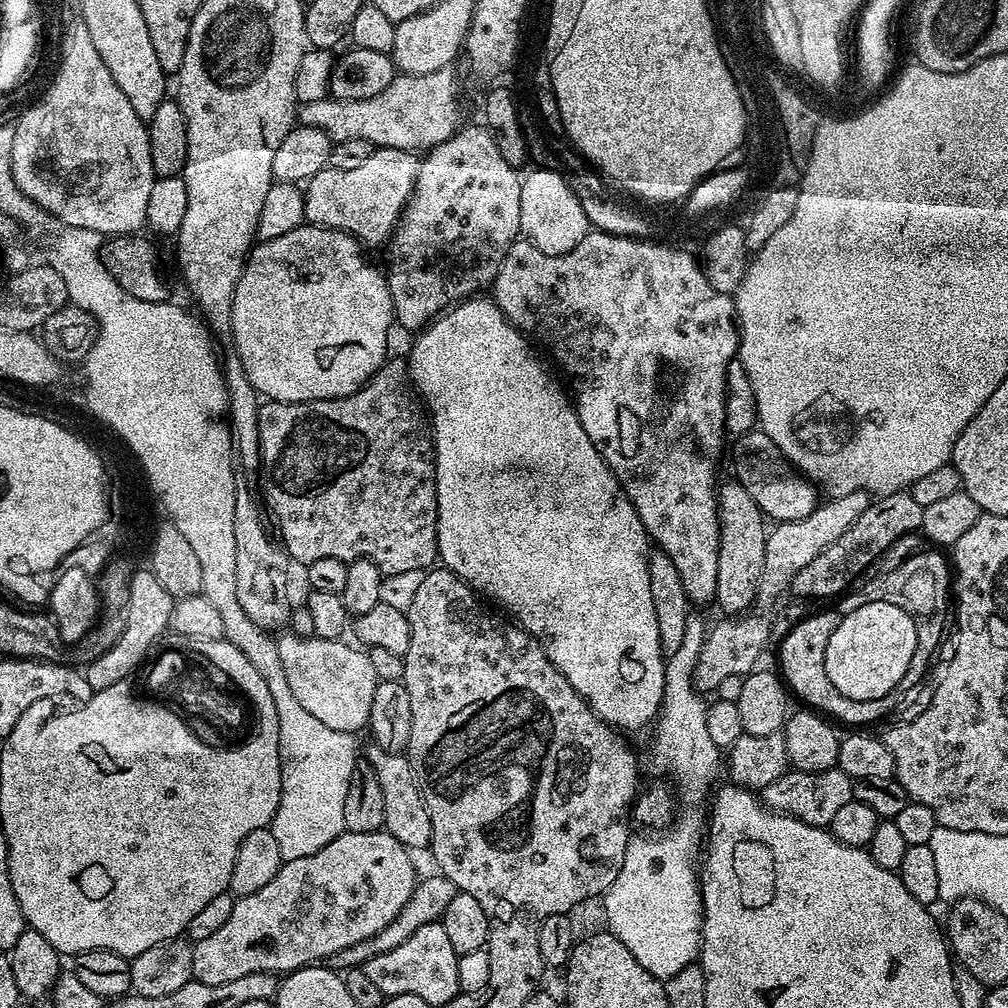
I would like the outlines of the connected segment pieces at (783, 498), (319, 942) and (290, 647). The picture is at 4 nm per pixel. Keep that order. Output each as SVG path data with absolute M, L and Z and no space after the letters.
M759 430L747 432L739 437L732 448L732 464L736 467L734 478L754 498L765 517L772 522L801 520L815 510L818 488L807 476L796 471L793 465L784 459L784 455L774 446L772 439Z
M345 830L313 856L285 860L278 874L274 874L273 880L266 882L258 894L246 894L236 900L229 920L216 933L192 944L192 979L206 982L206 986L218 986L255 972L287 974L296 968L327 961L335 952L346 950L346 946L354 946L354 942L362 942L378 934L378 930L390 926L390 922L398 918L402 906L406 906L417 886L418 875L412 865L412 856L413 853L389 832Z
M287 635L276 640L276 649L286 682L290 682L290 690L294 690L294 698L298 698L298 702L302 702L302 706L306 706L306 710L310 710L310 714L314 714L314 718L319 718L325 726L359 733L359 728L363 729L370 718L378 683L367 651L351 648L344 644L343 639L322 640Z

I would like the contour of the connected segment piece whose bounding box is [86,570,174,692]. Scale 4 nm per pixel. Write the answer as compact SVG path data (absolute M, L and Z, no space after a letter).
M151 570L133 571L130 582L130 602L128 603L128 614L125 616L126 630L122 630L122 638L102 654L102 658L92 660L86 675L93 692L101 692L106 686L114 686L114 682L127 680L139 669L140 665L149 659L152 647L161 643L160 635L169 631L172 623L172 605L174 597L158 582L156 573Z

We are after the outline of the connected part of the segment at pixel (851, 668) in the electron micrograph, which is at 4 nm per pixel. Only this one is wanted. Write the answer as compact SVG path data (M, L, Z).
M873 598L841 615L830 642L826 642L826 674L830 674L830 682L846 698L877 700L898 686L915 649L916 631L910 614L890 602Z

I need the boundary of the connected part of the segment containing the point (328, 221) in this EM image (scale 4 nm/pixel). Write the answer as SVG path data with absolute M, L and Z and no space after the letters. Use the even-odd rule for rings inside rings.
M376 148L370 158L366 158L366 163L354 170L338 170L331 166L321 168L318 174L307 181L303 189L305 221L318 224L322 228L337 228L339 232L348 232L364 246L380 244L383 240L385 243L395 232L396 223L400 221L400 214L404 211L416 183L418 160L414 157L412 152L403 152L397 148Z

